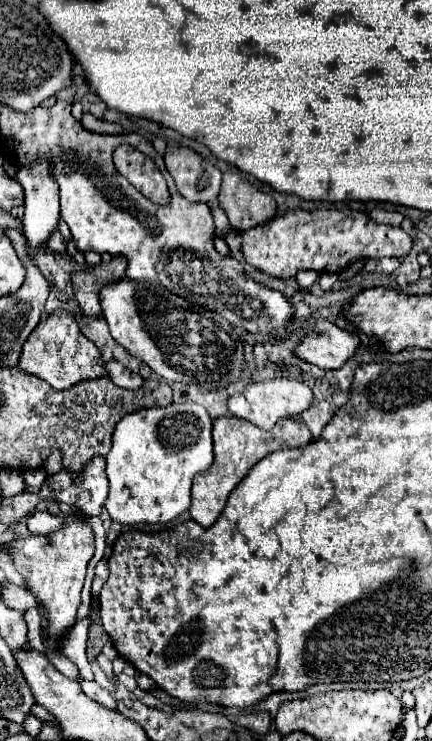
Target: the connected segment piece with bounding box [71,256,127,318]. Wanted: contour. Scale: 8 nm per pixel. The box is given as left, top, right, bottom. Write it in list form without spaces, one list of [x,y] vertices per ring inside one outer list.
[[[117,256],[113,258],[109,264],[97,264],[97,266],[89,266],[85,270],[73,272],[71,274],[71,282],[73,282],[73,290],[75,290],[75,298],[81,306],[81,310],[91,316],[97,318],[99,316],[99,286],[109,284],[111,280],[119,280],[125,276],[125,258]]]

